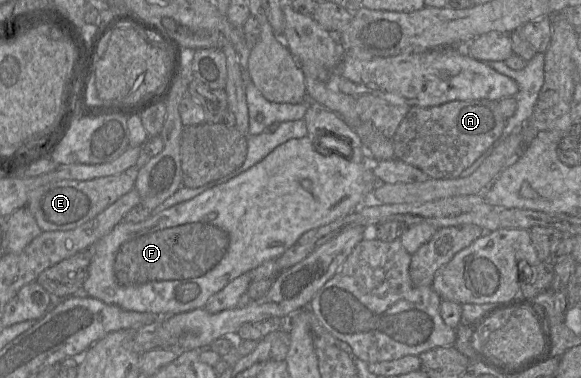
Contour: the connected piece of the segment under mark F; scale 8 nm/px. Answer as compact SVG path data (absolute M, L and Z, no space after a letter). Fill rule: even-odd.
M306 135L302 138L290 139L276 147L263 160L253 165L238 176L226 183L207 189L194 198L175 204L174 206L150 215L146 220L138 223L121 221L109 233L103 236L92 246L92 259L88 268L87 278L82 286L82 293L88 297L97 298L107 304L117 305L122 309L137 312L151 312L162 316L179 314L204 308L211 296L223 289L229 282L243 273L249 272L262 263L277 259L287 249L295 245L302 234L310 229L318 229L347 214L357 210L363 204L371 202L371 194L378 185L378 180L371 169L371 158L361 163L355 163L344 156L354 153L351 146L341 144L323 148L316 144L314 136Z

